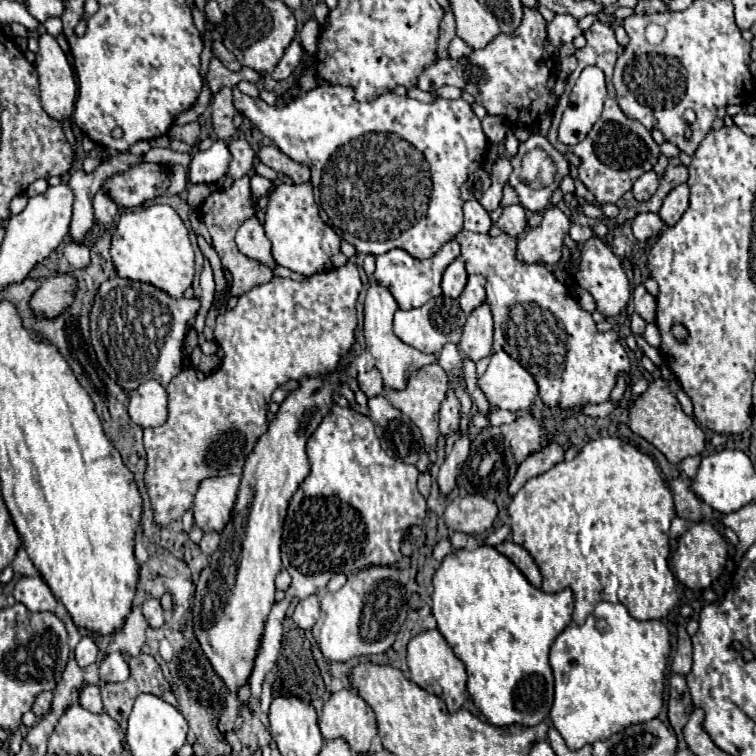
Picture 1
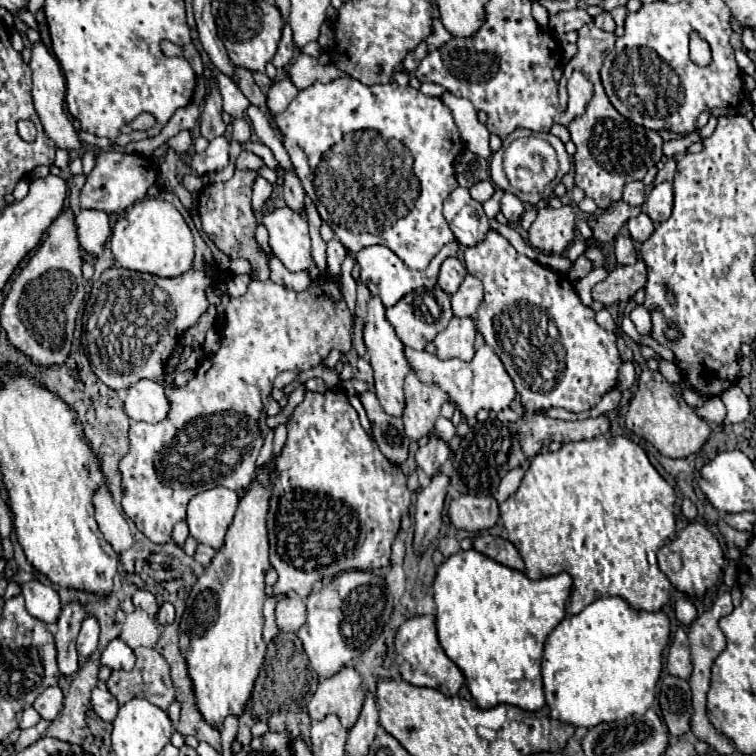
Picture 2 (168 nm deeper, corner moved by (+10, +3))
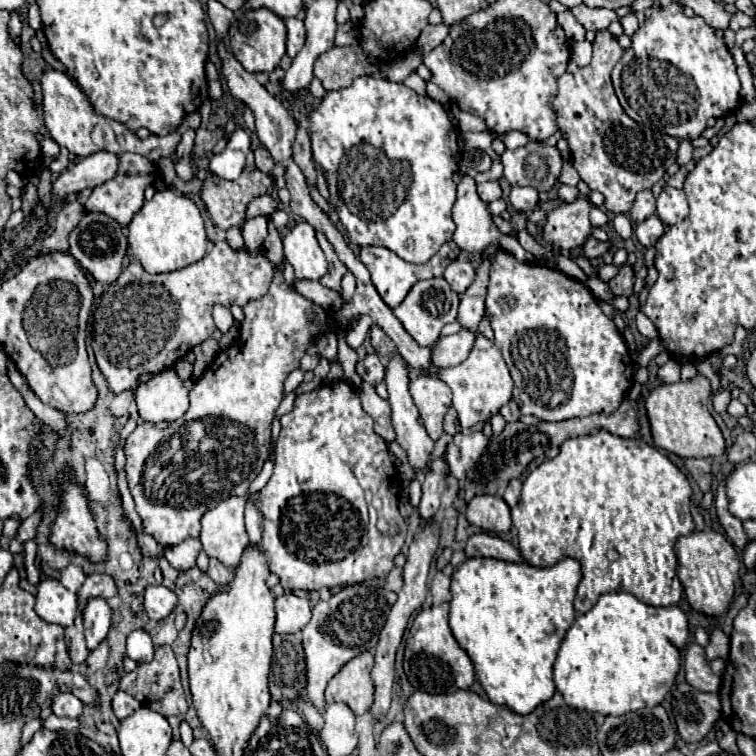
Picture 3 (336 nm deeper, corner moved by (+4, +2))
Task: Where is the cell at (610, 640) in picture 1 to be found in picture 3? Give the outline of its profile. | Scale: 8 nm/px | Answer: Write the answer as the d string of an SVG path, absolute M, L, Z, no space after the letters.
M628 592L602 594L598 602L586 614L580 614L574 626L568 630L554 664L554 682L558 692L564 694L568 706L578 710L590 710L600 714L628 714L640 708L658 706L675 684L681 667L679 648L688 644L690 630L685 613L678 606L656 608L640 602Z

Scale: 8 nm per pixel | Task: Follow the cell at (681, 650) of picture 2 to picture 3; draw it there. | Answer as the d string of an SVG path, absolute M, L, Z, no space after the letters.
M690 644L686 648L684 670L686 670L686 682L692 688L700 692L718 692L720 690L720 678L710 670L706 652L700 644Z

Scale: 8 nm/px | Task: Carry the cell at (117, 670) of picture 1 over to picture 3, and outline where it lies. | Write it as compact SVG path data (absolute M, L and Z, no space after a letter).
M134 630L126 640L128 658L136 662L150 662L154 658L154 642L146 630Z

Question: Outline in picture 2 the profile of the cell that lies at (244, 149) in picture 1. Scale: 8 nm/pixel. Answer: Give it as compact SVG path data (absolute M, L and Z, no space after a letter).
M240 151L238 159L236 159L236 169L254 169L256 171L260 167L264 167L264 163L258 155L254 155L250 151Z

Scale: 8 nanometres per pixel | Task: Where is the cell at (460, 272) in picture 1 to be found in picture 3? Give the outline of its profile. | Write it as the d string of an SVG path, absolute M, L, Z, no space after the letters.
M458 258L444 270L444 278L448 280L448 284L452 286L454 292L462 294L474 280L474 268L470 262Z

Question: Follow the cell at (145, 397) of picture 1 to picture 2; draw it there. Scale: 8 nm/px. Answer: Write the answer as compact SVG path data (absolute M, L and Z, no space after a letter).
M140 379L136 385L128 389L124 411L132 421L146 421L146 423L158 423L166 417L168 401L164 397L162 385Z

